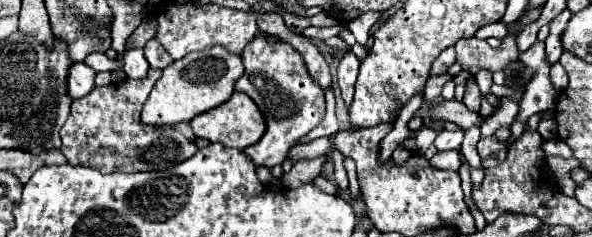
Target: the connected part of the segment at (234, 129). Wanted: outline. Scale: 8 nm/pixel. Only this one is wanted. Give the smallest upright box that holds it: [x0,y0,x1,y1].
[191,93,267,151]

